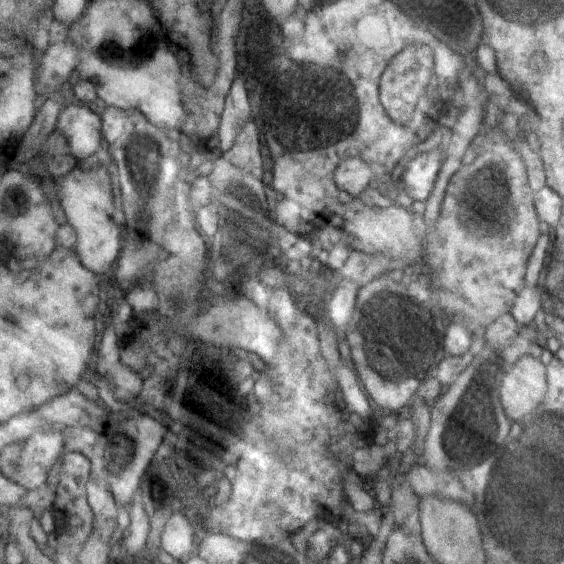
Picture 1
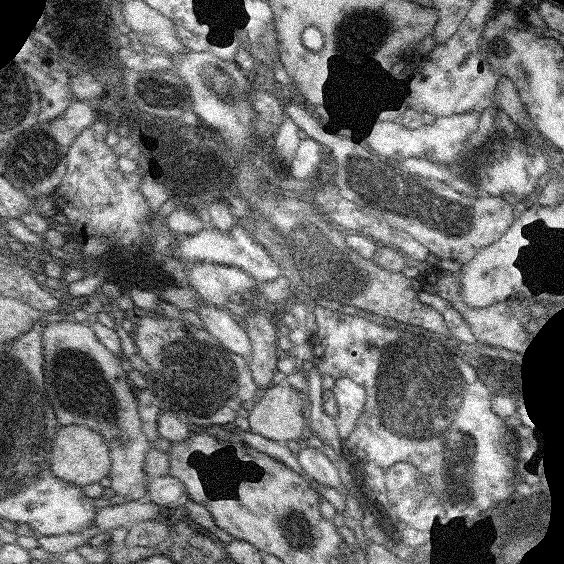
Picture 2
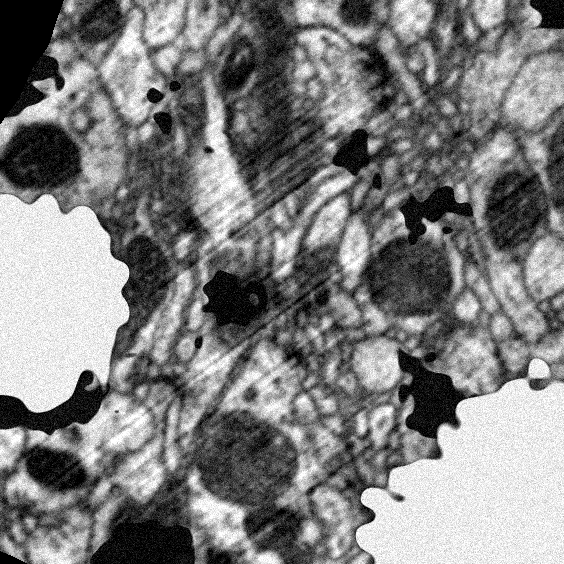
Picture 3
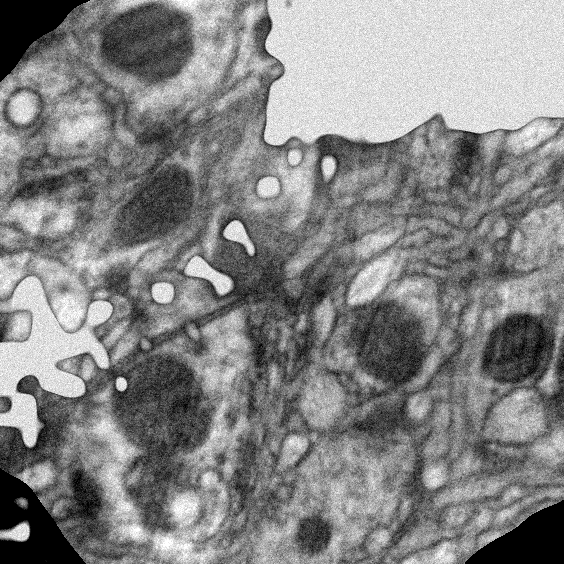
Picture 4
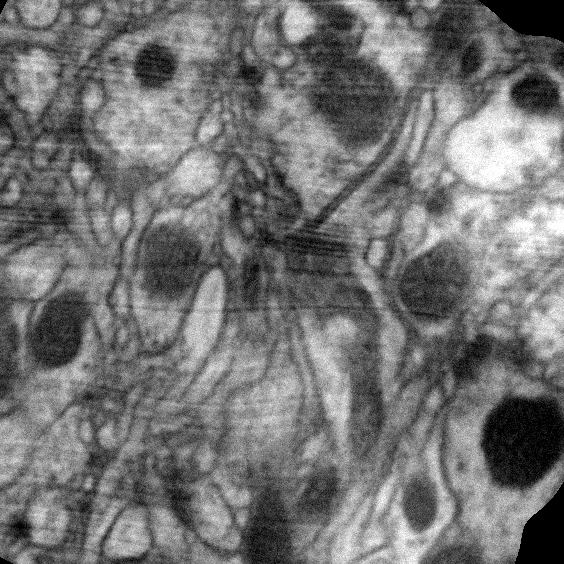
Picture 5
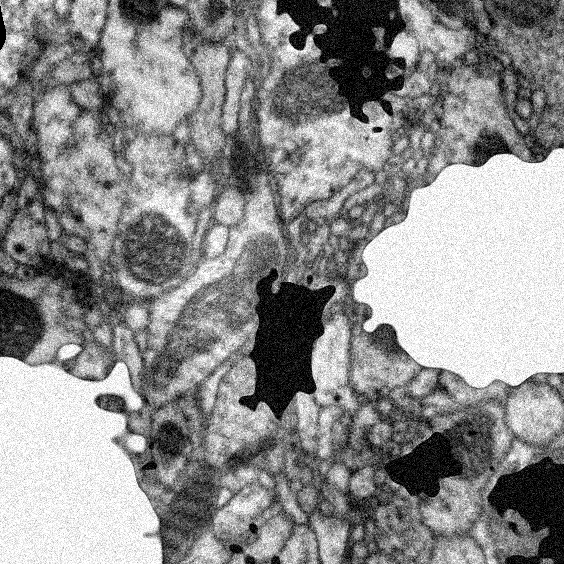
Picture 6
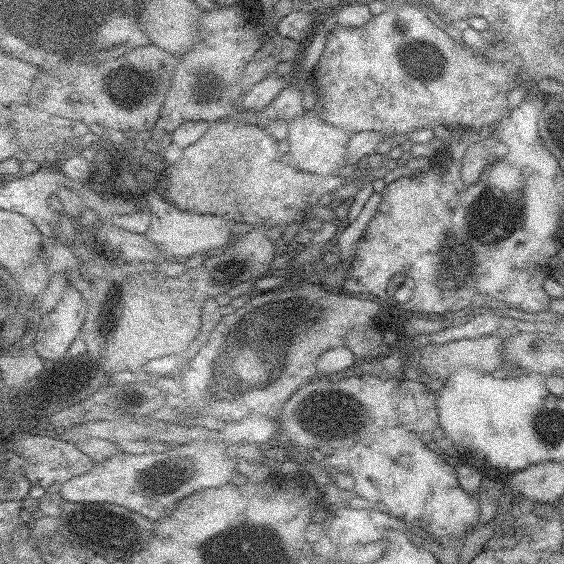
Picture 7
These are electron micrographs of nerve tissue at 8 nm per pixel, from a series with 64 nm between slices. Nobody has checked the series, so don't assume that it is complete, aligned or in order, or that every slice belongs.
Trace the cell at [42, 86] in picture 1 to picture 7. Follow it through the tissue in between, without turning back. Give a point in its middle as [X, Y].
[547, 481]

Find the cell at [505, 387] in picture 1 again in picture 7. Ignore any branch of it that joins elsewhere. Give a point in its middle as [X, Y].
[170, 20]

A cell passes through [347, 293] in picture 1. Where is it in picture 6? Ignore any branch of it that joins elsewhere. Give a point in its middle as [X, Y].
[326, 371]

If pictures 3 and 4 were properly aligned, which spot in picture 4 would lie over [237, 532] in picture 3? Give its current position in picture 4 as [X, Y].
[114, 469]

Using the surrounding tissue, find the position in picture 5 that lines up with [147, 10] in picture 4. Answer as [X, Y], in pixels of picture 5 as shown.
[537, 472]

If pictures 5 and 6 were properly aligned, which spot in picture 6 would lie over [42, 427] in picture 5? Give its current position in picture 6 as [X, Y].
[429, 522]

